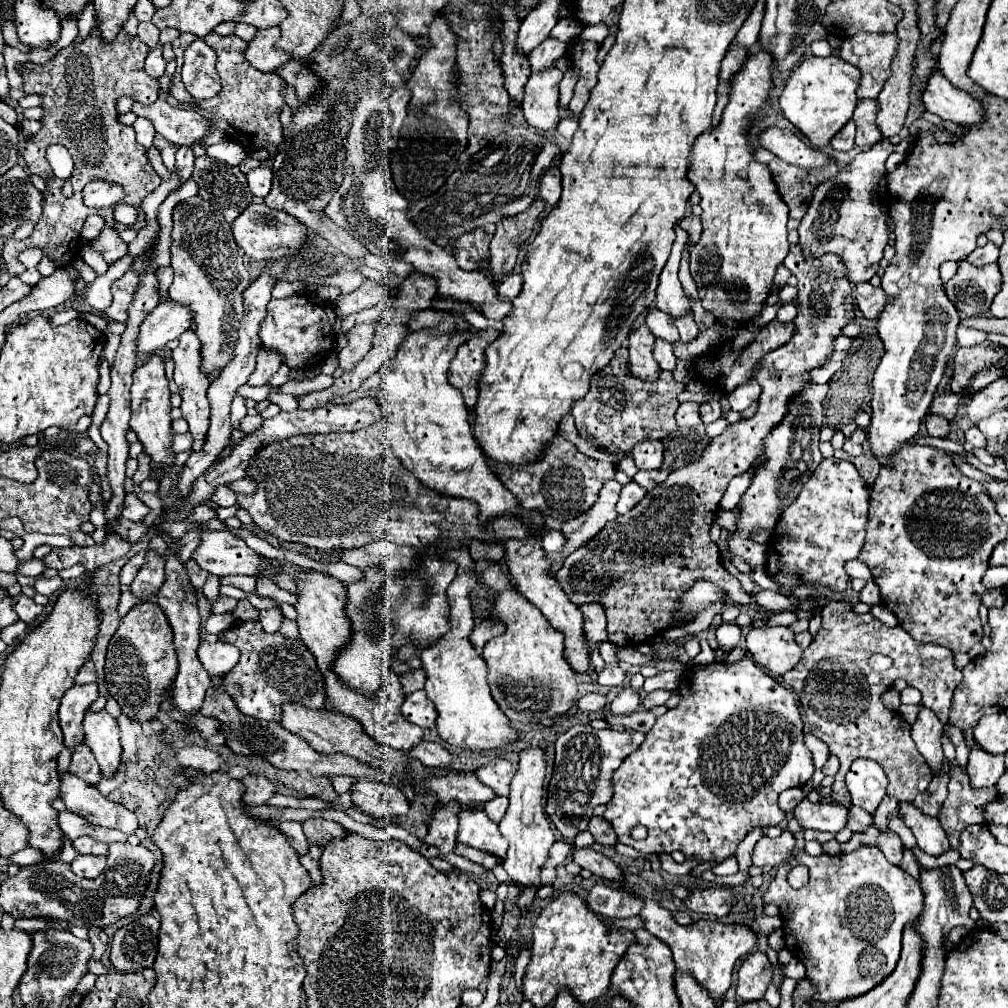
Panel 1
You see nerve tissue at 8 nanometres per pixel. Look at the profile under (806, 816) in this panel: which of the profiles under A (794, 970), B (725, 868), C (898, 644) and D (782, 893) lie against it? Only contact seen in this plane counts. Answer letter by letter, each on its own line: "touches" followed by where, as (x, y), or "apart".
A: apart
B: apart
C: touches (837, 803)
D: apart

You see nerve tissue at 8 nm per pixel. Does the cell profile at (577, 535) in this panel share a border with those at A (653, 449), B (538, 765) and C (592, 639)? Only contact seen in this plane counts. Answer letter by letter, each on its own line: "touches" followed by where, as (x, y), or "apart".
A: apart
B: apart
C: apart

